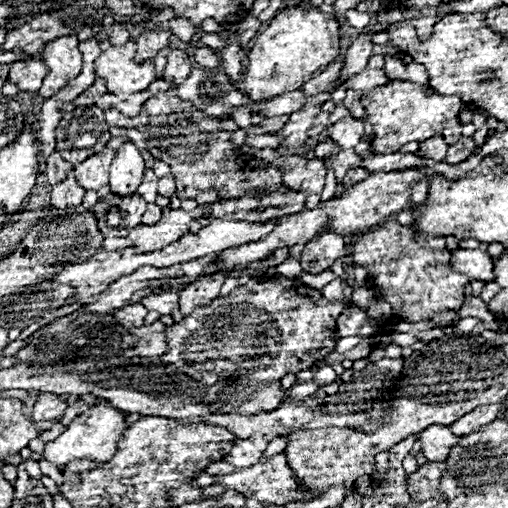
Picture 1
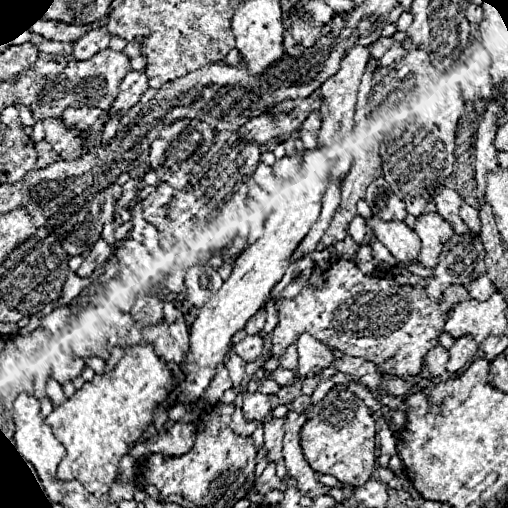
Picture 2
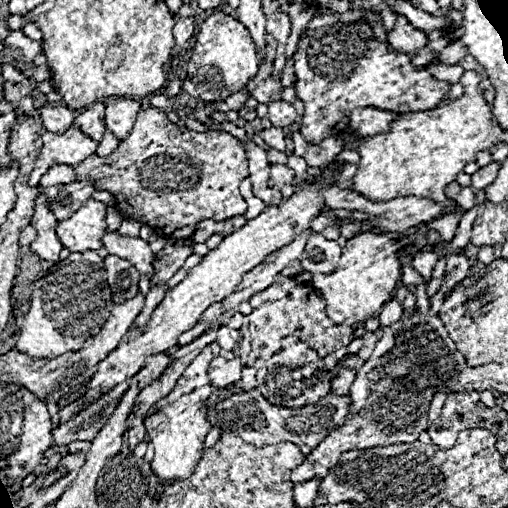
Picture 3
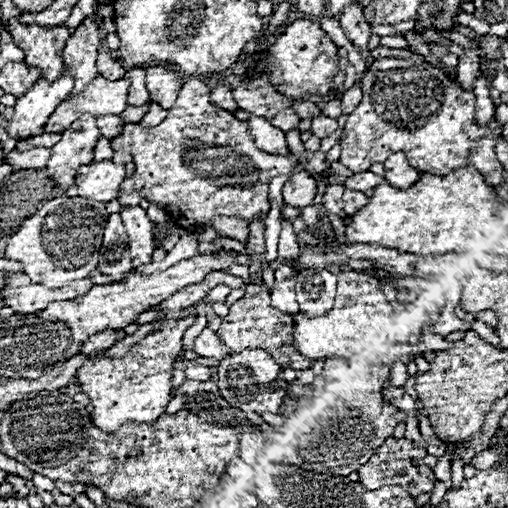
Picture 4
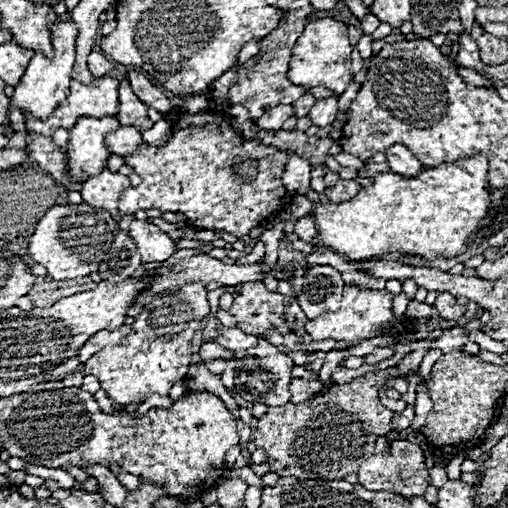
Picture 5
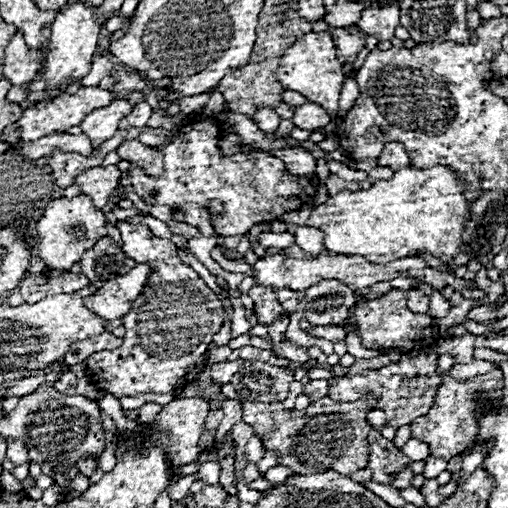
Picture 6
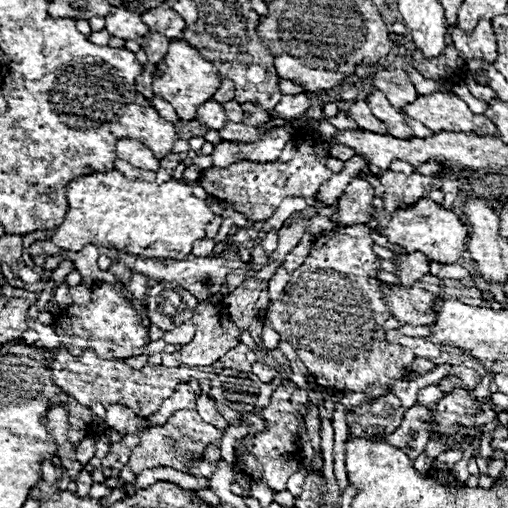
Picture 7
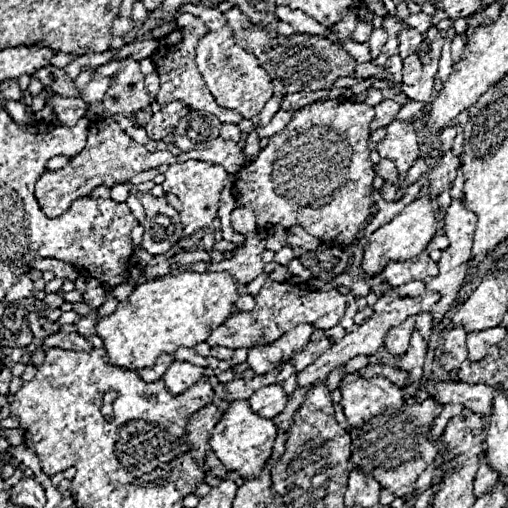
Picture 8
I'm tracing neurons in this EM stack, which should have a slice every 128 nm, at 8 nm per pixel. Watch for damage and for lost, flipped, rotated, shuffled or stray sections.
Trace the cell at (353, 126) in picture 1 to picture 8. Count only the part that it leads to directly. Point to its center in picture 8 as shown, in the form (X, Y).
(268, 401)

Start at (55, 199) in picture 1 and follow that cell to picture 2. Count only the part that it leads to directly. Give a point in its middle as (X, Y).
(447, 202)

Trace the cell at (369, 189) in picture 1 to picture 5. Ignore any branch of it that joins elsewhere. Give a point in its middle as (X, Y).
(13, 343)

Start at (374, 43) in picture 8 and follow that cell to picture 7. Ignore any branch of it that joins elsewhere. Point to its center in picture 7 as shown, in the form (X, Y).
(429, 395)

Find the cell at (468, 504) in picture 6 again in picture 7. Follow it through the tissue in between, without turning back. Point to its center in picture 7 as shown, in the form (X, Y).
(67, 506)

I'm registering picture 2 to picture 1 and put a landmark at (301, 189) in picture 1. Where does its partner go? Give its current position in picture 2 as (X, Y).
(249, 339)

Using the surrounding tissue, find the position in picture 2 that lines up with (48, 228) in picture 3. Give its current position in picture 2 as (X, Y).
(458, 230)

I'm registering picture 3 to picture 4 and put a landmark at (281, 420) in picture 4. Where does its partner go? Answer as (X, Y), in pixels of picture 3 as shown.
(332, 403)

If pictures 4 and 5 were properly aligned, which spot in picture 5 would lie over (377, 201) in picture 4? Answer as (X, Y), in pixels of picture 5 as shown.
(383, 193)

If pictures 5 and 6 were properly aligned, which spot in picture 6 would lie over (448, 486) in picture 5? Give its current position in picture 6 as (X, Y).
(438, 487)

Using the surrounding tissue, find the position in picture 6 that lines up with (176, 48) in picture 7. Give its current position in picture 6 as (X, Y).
(323, 45)

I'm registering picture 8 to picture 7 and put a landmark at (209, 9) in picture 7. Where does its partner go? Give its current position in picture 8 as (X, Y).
(301, 503)

